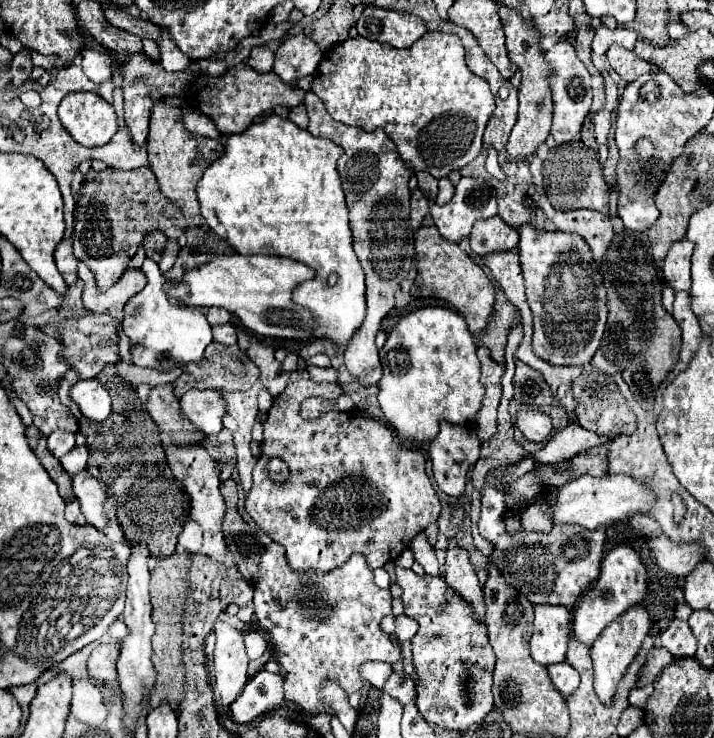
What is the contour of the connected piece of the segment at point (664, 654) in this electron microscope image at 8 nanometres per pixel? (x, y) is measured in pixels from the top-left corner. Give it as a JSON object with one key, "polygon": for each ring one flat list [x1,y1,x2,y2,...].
{"polygon":[[655,647,655,649,649,653,649,657,647,657,645,673,641,675,637,687,643,687,643,685,647,685,647,683,653,683,653,681,659,677,659,673,663,671,663,667,667,667,673,659,675,659,675,657,673,657,669,651,665,651,663,647]]}

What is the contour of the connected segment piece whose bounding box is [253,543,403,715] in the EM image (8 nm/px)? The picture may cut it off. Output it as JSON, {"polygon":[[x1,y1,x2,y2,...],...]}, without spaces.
{"polygon":[[271,543,261,557,261,579,255,585,255,617,259,627,269,635,271,645,275,647,275,657,285,671,285,699,297,703,303,711,321,715,335,715,333,707,321,701,321,685,325,681,337,683,347,695,359,691,365,681,361,679,361,665,365,661,383,661,397,663,401,661,401,649,393,645,391,635,387,635,379,623,385,615,391,613,391,593,389,589,379,589,373,583,373,571,367,567,361,553,353,555,345,565,331,569,329,573,293,573,283,559,285,551,281,545]]}

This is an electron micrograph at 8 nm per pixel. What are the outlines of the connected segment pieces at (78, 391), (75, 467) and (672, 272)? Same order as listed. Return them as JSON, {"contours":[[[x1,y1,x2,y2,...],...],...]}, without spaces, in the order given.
{"contours":[[[97,379,77,381,69,395,79,405,81,413,91,421,103,421,111,413,111,397]],[[75,447,67,455,63,455,59,461,69,475,75,475,87,467,87,457,89,457,87,447]],[[681,239,673,243,665,257,663,265,663,277,667,285,675,291,689,291,691,289,691,255,693,255,693,243,689,239]]]}

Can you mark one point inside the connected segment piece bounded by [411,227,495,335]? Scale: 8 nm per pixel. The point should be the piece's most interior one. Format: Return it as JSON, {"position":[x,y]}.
{"position":[444,272]}

